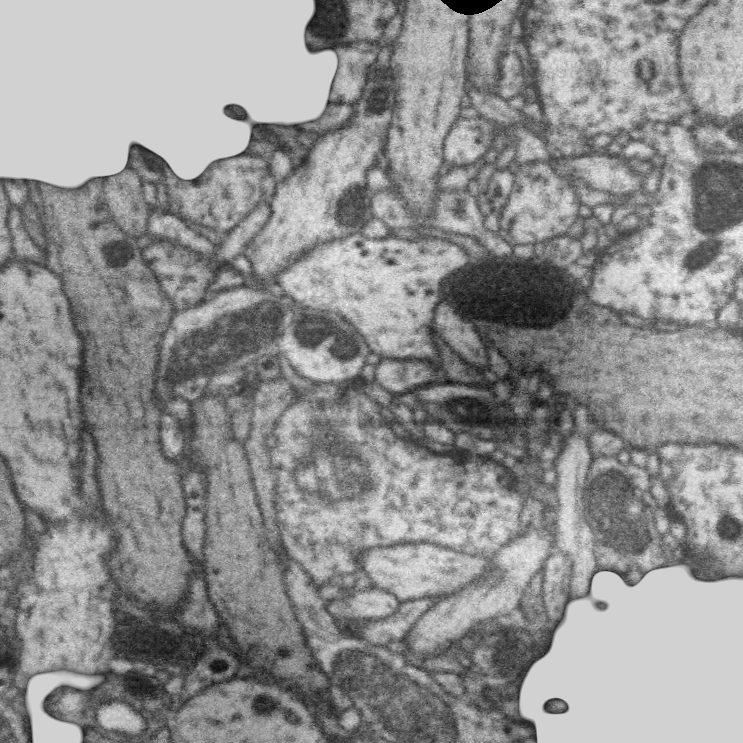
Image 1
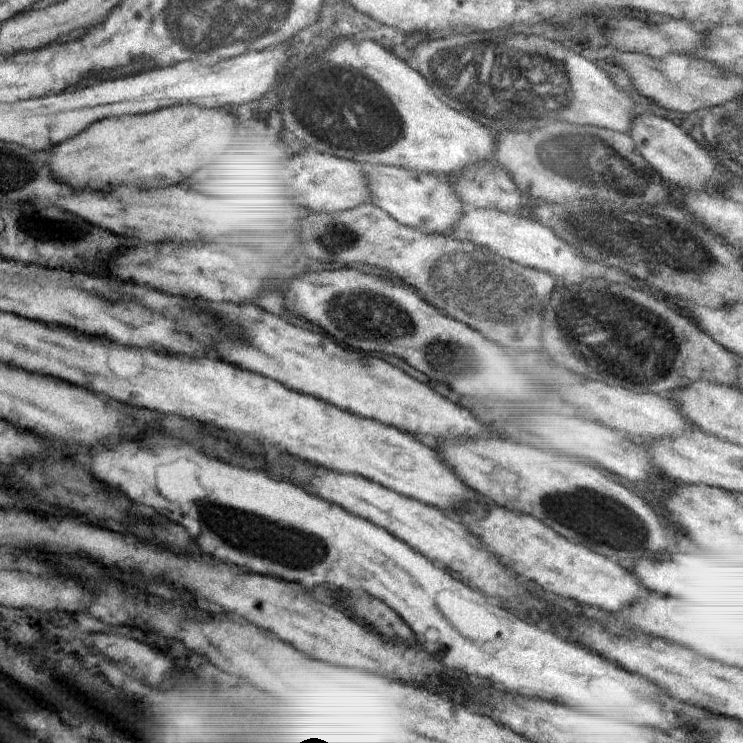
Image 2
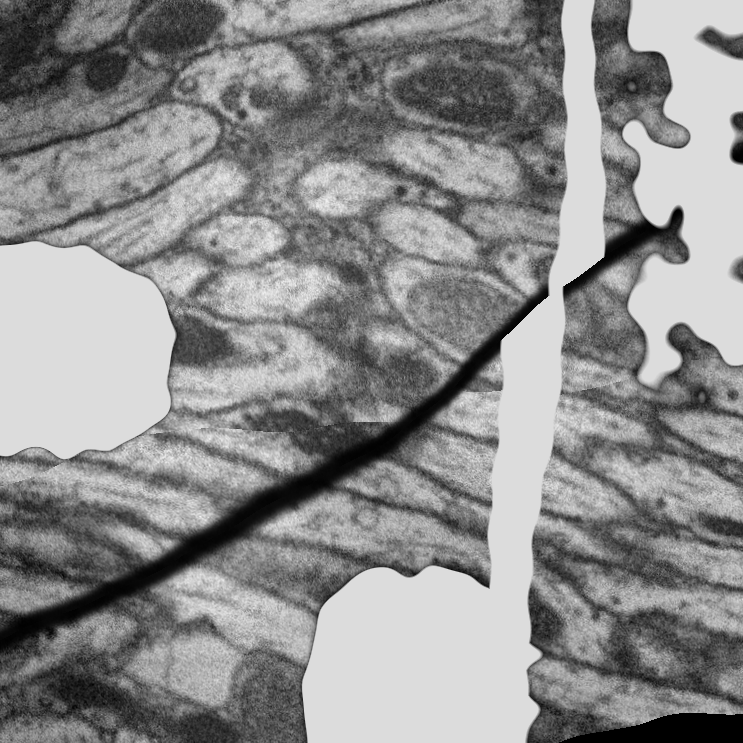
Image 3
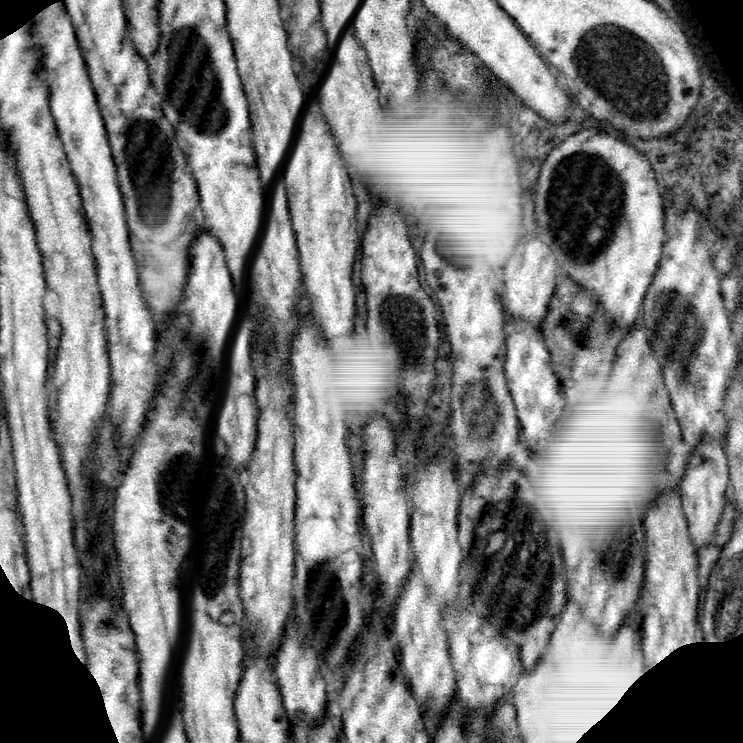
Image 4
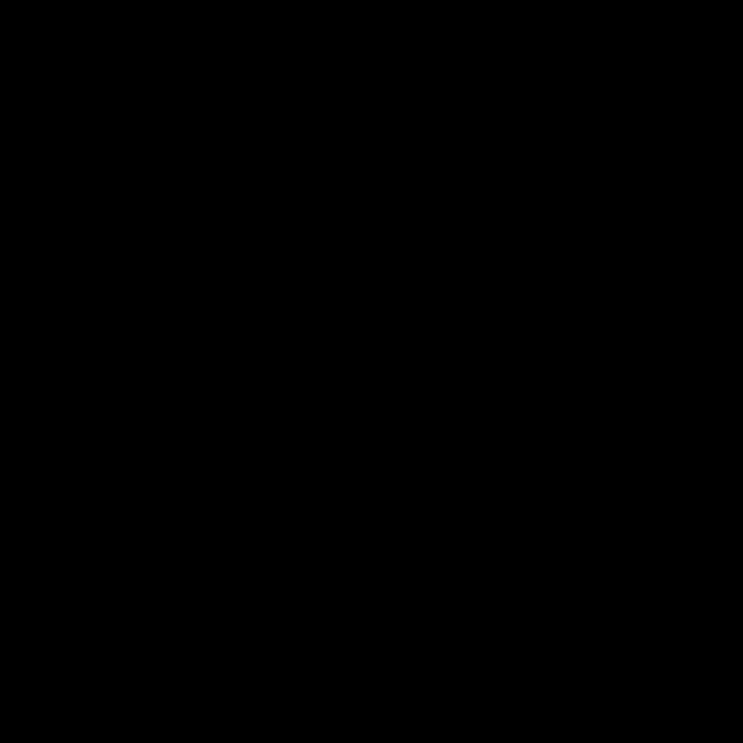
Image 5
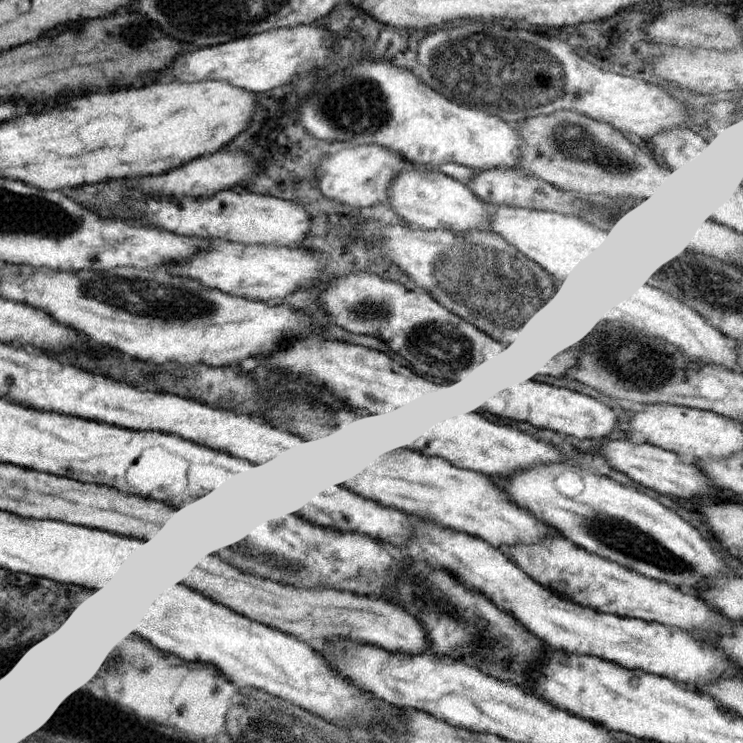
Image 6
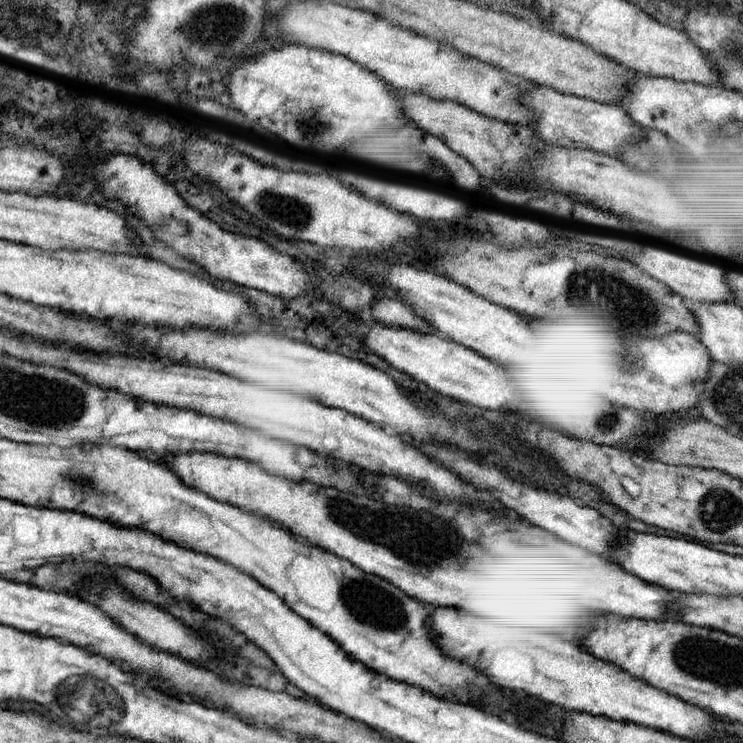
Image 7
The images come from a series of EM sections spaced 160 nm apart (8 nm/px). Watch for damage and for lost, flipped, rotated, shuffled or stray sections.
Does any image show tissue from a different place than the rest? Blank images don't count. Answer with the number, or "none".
1

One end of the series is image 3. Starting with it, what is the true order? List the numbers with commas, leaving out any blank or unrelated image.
3, 6, 2, 4, 7

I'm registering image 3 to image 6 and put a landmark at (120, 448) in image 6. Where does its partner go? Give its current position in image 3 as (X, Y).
(147, 495)

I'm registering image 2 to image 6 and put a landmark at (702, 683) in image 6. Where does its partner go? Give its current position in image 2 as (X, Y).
(696, 675)

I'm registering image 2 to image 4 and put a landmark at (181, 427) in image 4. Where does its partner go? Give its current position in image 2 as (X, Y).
(321, 581)

